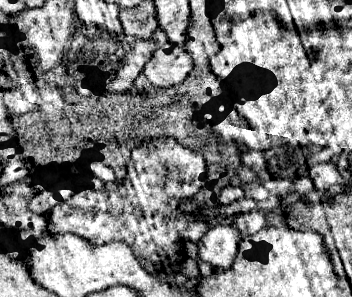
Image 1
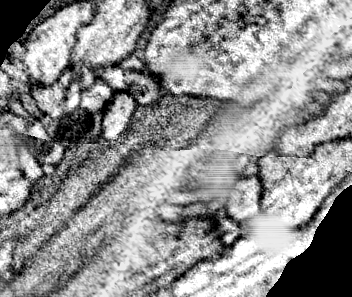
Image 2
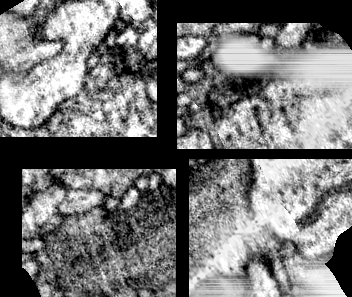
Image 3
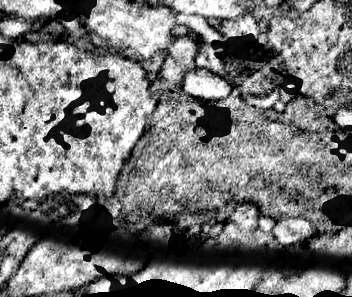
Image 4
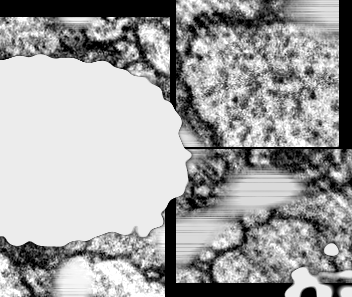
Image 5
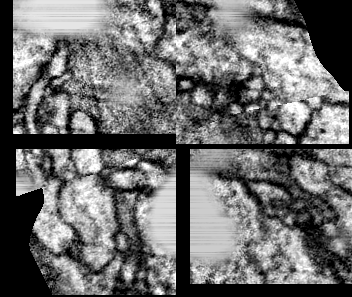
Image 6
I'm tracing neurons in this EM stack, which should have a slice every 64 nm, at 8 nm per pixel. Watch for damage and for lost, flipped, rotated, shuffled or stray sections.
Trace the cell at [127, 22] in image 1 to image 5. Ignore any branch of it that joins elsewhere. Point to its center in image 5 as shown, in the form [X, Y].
[98, 31]

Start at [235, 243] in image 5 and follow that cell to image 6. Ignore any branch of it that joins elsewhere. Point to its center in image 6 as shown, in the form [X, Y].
[293, 115]

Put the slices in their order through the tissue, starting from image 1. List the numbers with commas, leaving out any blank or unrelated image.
1, 3, 5, 4, 2, 6

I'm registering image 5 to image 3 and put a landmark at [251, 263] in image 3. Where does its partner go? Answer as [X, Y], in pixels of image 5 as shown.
[155, 64]

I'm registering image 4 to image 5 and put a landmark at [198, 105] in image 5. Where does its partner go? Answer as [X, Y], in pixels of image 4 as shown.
[132, 134]

